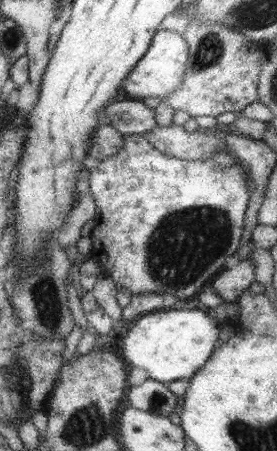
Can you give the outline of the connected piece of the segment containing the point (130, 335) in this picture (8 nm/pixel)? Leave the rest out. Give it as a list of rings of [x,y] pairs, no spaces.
[[[159,309],[141,315],[125,325],[121,351],[125,365],[142,369],[149,379],[167,385],[172,381],[190,379],[209,360],[217,347],[219,323],[199,309]]]

